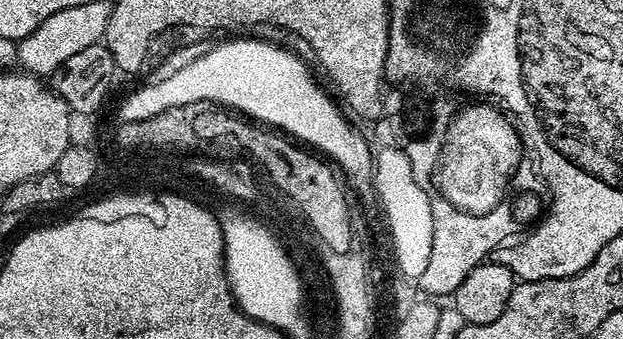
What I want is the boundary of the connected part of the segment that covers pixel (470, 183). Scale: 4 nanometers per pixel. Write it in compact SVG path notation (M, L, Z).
M477 104L481 105L456 110L446 127L441 152L436 155L436 188L464 213L486 213L502 204L501 196L509 180L514 180L523 156L523 138L518 126L496 104Z

